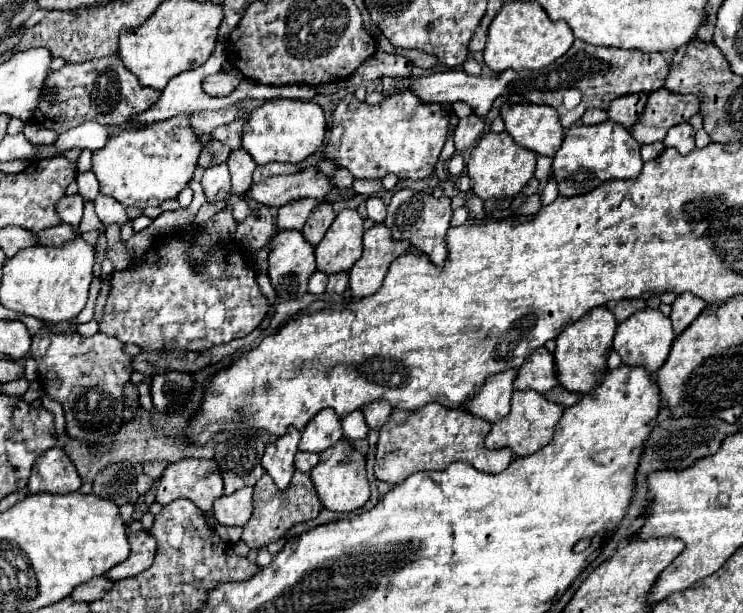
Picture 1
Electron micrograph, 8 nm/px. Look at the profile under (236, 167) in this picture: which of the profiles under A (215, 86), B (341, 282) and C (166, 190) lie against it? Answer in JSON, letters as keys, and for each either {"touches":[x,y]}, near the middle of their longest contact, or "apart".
{"A":"apart","B":"apart","C":"apart"}

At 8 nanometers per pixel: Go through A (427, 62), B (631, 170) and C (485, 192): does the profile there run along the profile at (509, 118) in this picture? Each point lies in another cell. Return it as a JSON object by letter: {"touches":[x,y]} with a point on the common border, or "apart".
{"A":"apart","B":{"touches":[561,145]},"C":{"touches":[519,145]}}

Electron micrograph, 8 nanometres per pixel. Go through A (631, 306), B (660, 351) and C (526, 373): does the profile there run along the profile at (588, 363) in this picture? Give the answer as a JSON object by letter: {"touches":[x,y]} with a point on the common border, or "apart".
{"A":{"touches":[611,313]},"B":{"touches":[613,335]},"C":{"touches":[555,370]}}

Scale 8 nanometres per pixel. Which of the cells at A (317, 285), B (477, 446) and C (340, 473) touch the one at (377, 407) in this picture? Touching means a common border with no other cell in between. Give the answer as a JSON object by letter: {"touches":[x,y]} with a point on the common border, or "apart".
{"A":"apart","B":{"touches":[386,421]},"C":"apart"}

